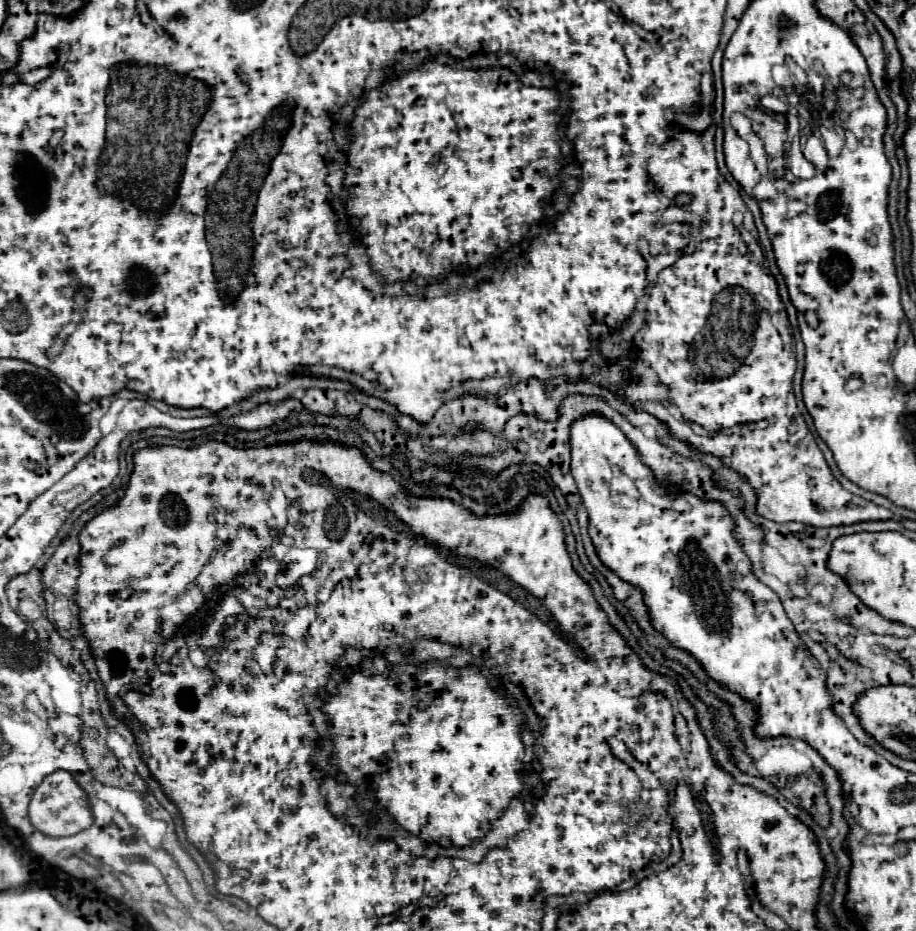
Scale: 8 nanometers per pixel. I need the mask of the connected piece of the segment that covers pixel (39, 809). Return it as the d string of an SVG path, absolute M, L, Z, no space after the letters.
M58 770L44 778L44 782L36 788L36 794L30 802L30 822L34 824L36 830L60 838L60 836L72 836L78 834L80 830L86 830L94 824L92 808L88 804L88 794L78 786L74 776L66 770Z

